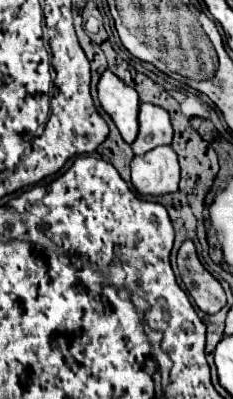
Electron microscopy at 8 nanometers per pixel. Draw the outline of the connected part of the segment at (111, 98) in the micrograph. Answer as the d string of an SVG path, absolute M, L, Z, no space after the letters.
M103 71L99 85L99 103L109 113L127 143L137 137L137 91L125 85L113 71Z

